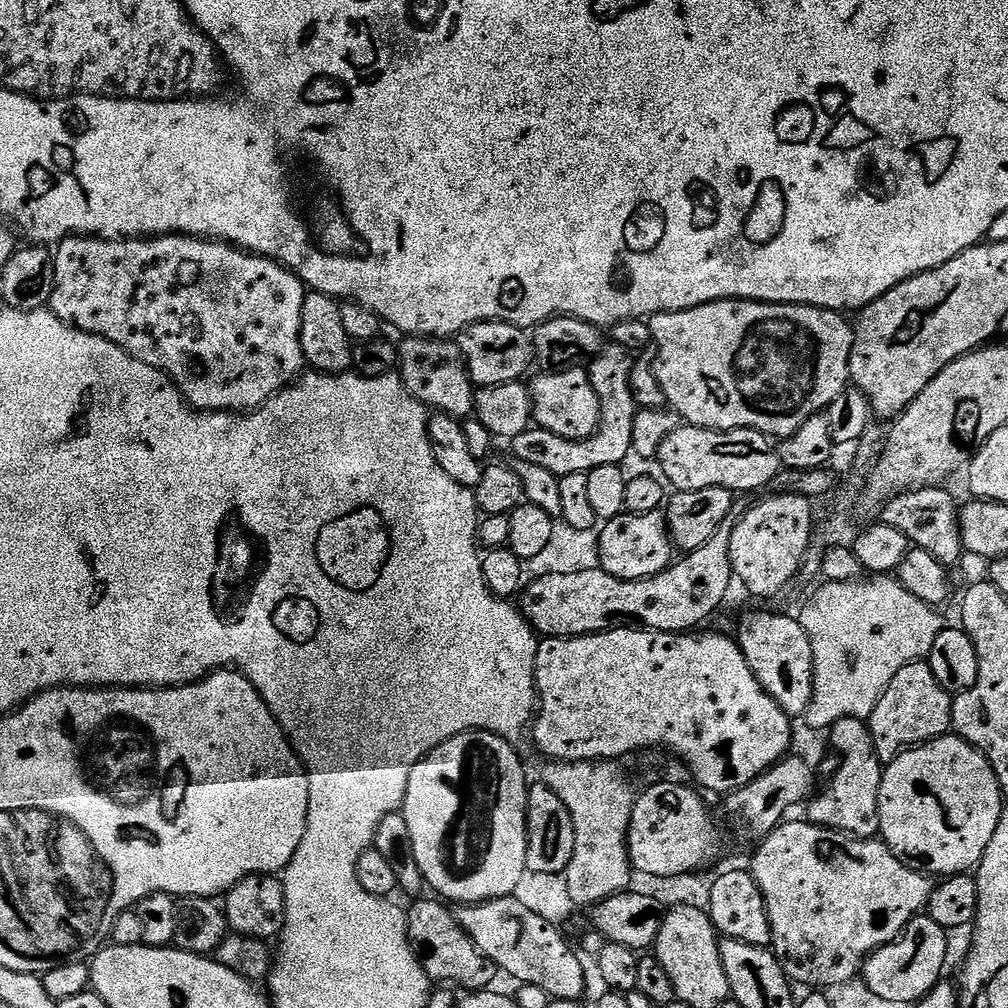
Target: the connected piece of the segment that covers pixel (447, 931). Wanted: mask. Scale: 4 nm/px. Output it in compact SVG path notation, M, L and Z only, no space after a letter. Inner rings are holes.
M420 898L411 909L407 909L408 918L408 941L412 943L412 949L420 960L420 965L426 970L429 981L436 986L451 986L456 988L468 988L464 990L484 990L495 976L498 976L498 969L478 946L458 926L456 913L447 903L439 899L424 900ZM448 984L453 984L448 985ZM456 987L456 988L455 988Z

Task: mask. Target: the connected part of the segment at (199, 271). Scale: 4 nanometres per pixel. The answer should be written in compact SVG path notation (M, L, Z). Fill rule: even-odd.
M173 234L171 236L121 238L118 240L105 240L99 236L67 236L55 245L54 261L51 312L71 328L81 328L83 332L92 332L95 336L101 336L114 342L119 348L129 352L141 365L165 372L164 376L176 383L177 390L183 394L189 405L201 412L247 414L261 408L271 396L288 387L305 371L306 361L300 341L300 330L306 285L296 273L291 272L275 259L257 256L234 244L215 238L201 239L198 236Z

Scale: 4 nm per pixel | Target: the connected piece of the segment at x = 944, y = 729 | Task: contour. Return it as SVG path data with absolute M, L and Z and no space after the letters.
M915 660L912 664L902 666L902 670L894 674L890 686L886 686L878 698L874 714L866 721L868 729L872 731L874 750L881 762L895 760L909 748L919 748L930 740L949 735L953 699L953 693L943 688L938 678L934 678L930 666L924 660Z

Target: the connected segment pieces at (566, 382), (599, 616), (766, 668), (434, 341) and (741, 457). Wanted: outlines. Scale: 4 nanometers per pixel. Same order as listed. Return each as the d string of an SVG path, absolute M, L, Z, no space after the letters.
M587 367L566 368L563 372L547 370L533 375L530 380L532 394L532 419L535 427L567 440L588 440L600 425L598 394L588 377Z
M731 519L724 520L722 526L714 534L714 538L710 538L710 542L706 542L698 550L687 553L683 558L680 558L684 560L677 559L671 568L667 568L664 572L659 572L656 576L651 576L648 580L619 580L603 572L600 567L592 570L583 570L582 573L550 574L549 576L535 578L530 583L532 585L529 588L527 585L519 597L519 600L521 600L518 600L518 604L522 609L522 615L532 625L533 629L544 638L554 636L592 636L595 632L609 632L612 628L627 628L629 626L639 626L653 632L679 632L681 634L689 630L699 629L703 625L700 624L703 620L710 619L719 610L720 603L727 598L728 591L731 590L732 584L734 585L732 563L730 562L730 534L732 533L732 526L733 521Z
M752 612L740 624L738 643L762 690L766 690L790 718L803 717L810 706L814 674L810 638L799 619L780 612Z
M408 336L401 340L404 341L398 344L398 375L404 389L433 413L471 417L476 406L476 392L459 343L431 336Z
M681 426L662 442L658 465L664 471L663 479L677 492L706 490L718 486L733 494L767 489L772 479L782 471L780 453L773 441L763 432L749 428L735 428L729 432L714 432L711 428Z

